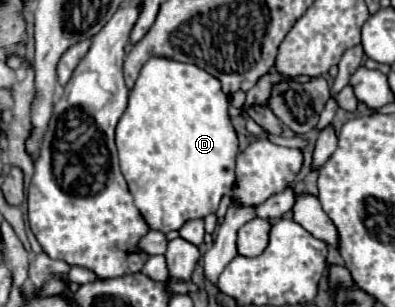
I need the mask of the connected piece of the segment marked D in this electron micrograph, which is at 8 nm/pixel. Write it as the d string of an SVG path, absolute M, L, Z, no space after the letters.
M151 57L143 65L143 69L139 71L139 77L131 89L131 95L129 95L129 105L127 105L125 113L121 115L117 129L115 129L115 143L117 143L117 151L119 151L121 173L129 185L129 193L133 195L133 205L139 209L139 213L145 219L145 223L149 225L149 229L161 231L161 233L179 231L183 227L183 223L187 223L191 219L205 219L207 215L215 213L221 197L231 193L233 181L235 181L235 157L237 157L239 149L237 149L237 133L233 129L227 107L229 107L229 97L221 91L221 83L213 75L209 75L207 71L199 69L197 65L187 65L187 63L179 63L173 59L165 59L165 57Z

